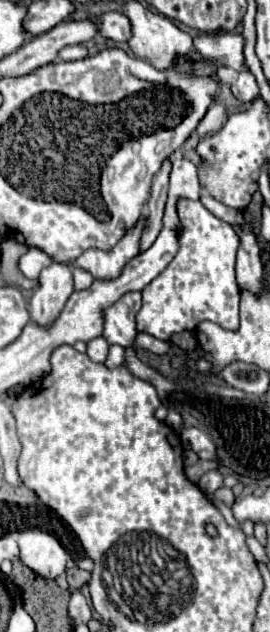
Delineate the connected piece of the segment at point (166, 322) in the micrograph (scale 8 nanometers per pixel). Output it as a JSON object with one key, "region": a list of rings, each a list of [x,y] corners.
{"region":[[[179,200],[177,214],[183,224],[179,236],[179,252],[169,266],[143,288],[143,306],[137,314],[137,332],[147,332],[159,340],[169,340],[171,334],[195,330],[199,322],[211,320],[223,328],[239,328],[235,254],[239,236],[231,224],[211,214],[199,200]]]}

